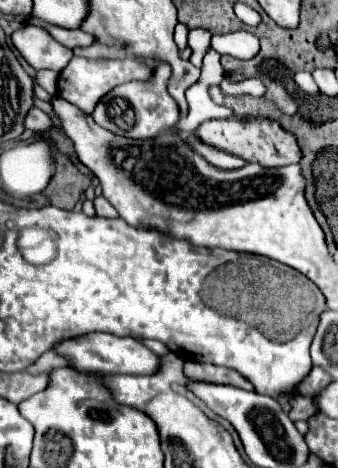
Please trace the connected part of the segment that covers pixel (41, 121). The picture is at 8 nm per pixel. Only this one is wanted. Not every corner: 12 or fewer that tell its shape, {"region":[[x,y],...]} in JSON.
{"region":[[40,108],[26,116],[26,128],[32,132],[48,132],[52,120]]}

